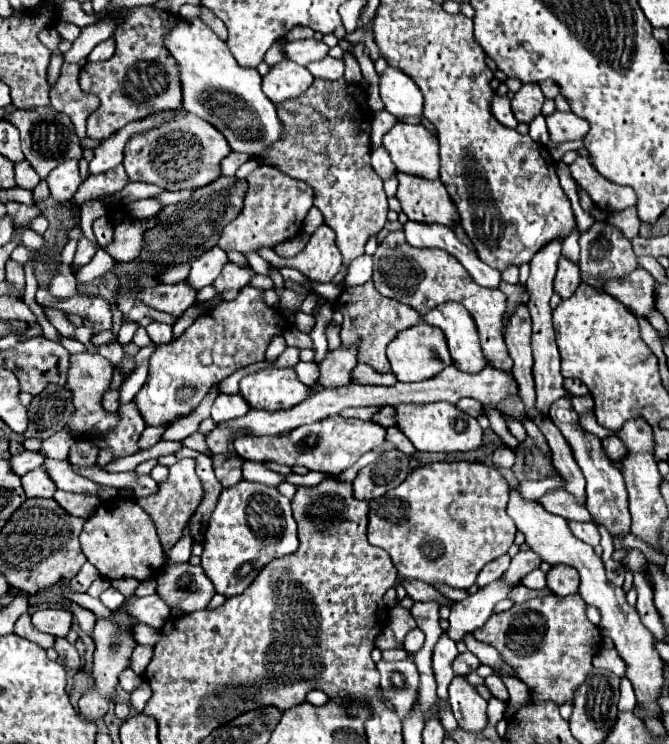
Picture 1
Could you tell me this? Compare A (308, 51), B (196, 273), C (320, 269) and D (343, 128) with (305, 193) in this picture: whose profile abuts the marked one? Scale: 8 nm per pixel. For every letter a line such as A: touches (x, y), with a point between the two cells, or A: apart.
A: apart
B: touches (222, 248)
C: touches (264, 246)
D: touches (294, 178)

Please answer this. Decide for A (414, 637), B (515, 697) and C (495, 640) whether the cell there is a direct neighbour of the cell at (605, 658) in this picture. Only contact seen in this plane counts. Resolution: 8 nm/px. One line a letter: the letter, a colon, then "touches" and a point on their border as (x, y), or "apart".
A: apart
B: apart
C: touches (594, 657)

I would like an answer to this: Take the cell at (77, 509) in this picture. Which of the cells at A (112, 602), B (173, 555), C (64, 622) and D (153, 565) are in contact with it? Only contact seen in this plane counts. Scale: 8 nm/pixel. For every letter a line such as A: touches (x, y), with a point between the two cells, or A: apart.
A: apart
B: apart
C: apart
D: touches (95, 510)

